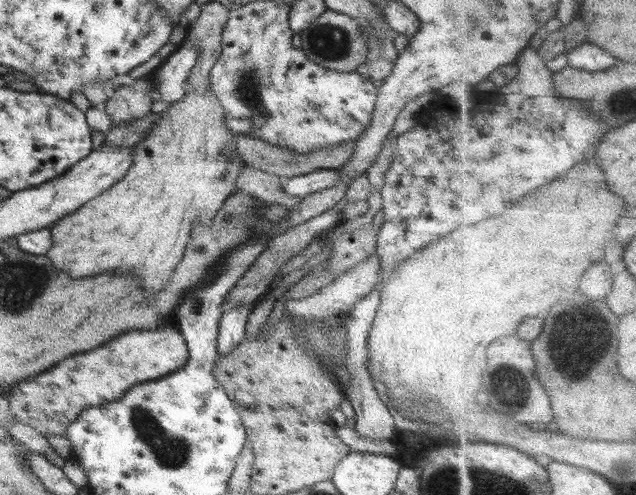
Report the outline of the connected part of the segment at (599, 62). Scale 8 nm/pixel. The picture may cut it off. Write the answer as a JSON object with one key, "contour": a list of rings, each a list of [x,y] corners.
{"contour":[[[590,40],[581,46],[569,49],[566,57],[570,65],[587,71],[610,70],[612,66],[618,64],[616,56],[612,56],[608,50],[596,46]]]}

